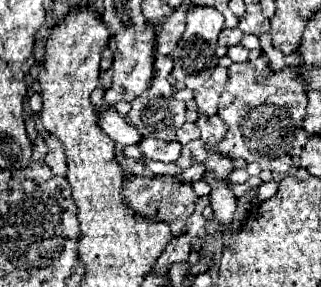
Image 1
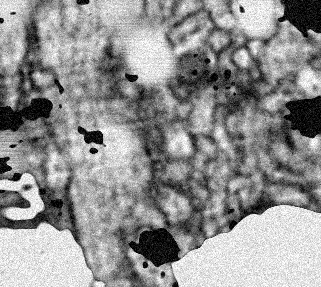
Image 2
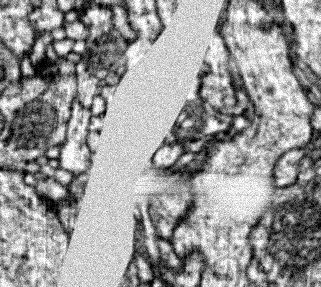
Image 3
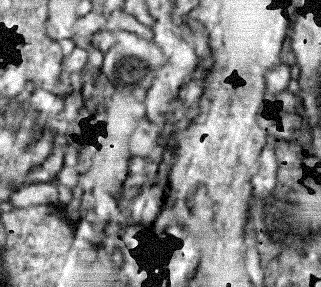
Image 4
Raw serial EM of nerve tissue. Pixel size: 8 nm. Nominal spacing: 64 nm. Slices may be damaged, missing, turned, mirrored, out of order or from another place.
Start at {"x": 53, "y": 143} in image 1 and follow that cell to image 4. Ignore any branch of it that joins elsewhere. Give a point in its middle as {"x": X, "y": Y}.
{"x": 266, "y": 181}

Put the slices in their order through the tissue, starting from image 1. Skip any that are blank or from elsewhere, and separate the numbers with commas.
1, 3, 2, 4

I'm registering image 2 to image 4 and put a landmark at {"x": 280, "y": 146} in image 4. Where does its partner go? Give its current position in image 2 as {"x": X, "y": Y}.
{"x": 40, "y": 146}

